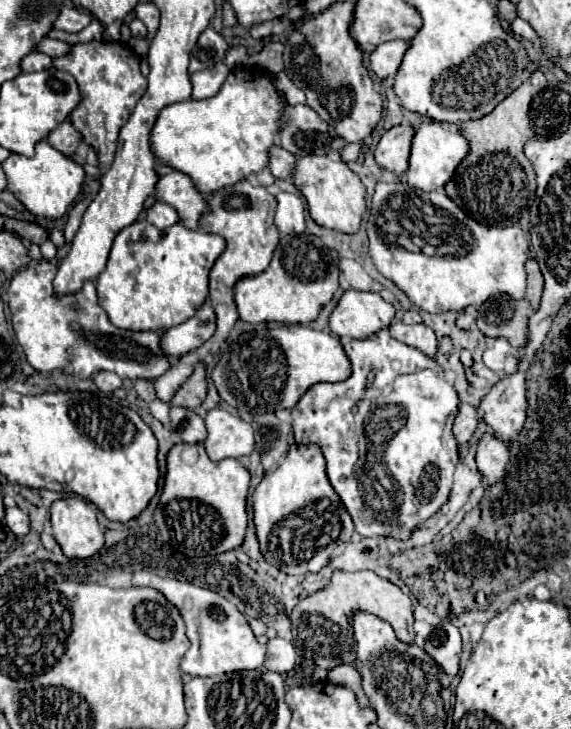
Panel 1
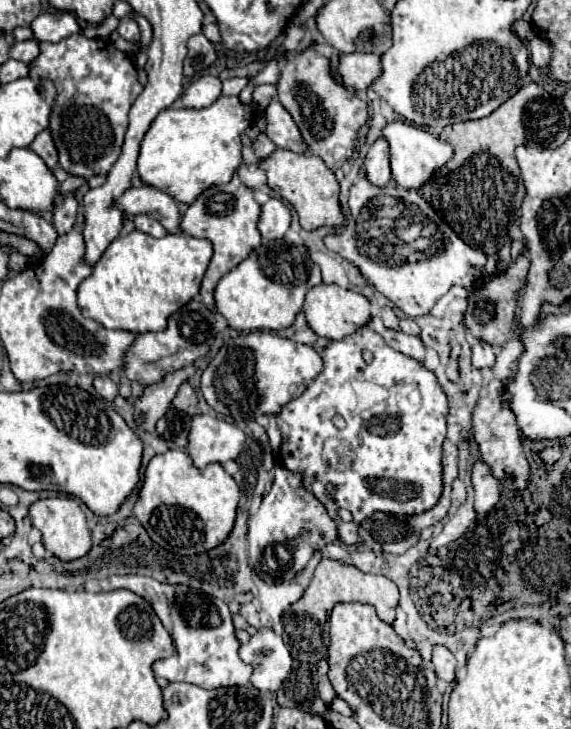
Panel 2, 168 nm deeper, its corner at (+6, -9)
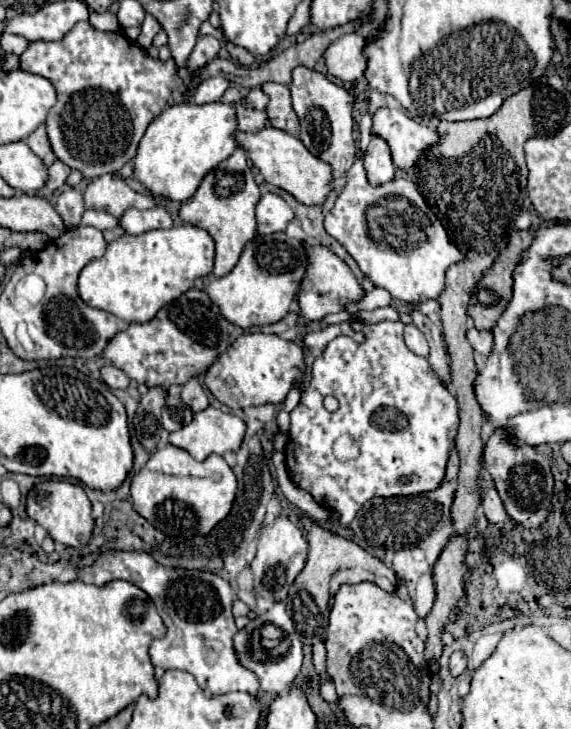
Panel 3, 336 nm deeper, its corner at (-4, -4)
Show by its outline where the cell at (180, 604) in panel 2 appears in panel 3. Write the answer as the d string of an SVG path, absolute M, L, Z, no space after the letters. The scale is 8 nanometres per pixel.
M135 550L101 552L91 566L79 568L77 574L85 584L103 586L111 580L127 580L147 592L167 626L167 634L159 640L153 640L149 646L153 666L163 670L185 670L193 674L207 698L227 692L249 692L251 696L259 692L259 678L253 672L247 672L247 668L235 660L235 650L231 644L233 634L237 632L231 612L235 594L229 582L219 574L167 568L159 564L151 554Z

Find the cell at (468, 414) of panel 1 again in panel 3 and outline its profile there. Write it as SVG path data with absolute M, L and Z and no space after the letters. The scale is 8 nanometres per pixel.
M455 452L449 454L445 478L439 484L439 488L415 496L391 496L391 498L371 498L363 504L363 508L357 512L355 520L351 522L351 530L357 540L365 540L371 550L383 548L383 550L397 550L399 548L411 548L423 542L433 530L441 530L449 522L451 514L451 500L455 494L457 484L457 472L459 472L459 456Z

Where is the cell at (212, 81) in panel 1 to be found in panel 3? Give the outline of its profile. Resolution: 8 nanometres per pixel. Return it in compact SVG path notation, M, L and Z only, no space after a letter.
M221 76L207 78L207 80L203 80L203 82L197 86L197 90L195 90L195 94L193 94L193 102L195 102L195 104L217 102L227 88L229 88L229 80L225 80L225 78L221 78Z

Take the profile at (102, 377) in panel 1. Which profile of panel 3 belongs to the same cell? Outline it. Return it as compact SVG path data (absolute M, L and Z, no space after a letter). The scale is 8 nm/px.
M105 364L105 366L101 368L101 380L103 380L107 386L111 386L111 388L123 388L123 390L125 390L125 388L129 386L127 374L125 374L123 370L111 366L111 364Z

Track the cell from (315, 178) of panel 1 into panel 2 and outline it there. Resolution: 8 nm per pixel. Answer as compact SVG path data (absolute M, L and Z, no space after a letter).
M277 149L273 157L261 161L261 167L267 173L269 187L279 191L281 199L293 203L303 229L307 231L313 231L319 227L337 229L345 225L345 215L339 201L339 181L335 173L325 165L325 161L321 161L315 155L297 155L285 149Z

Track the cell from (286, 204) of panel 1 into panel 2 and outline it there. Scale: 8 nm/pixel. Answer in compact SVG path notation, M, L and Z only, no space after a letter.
M269 199L261 207L261 221L259 231L265 239L281 239L291 225L291 211L281 199Z

